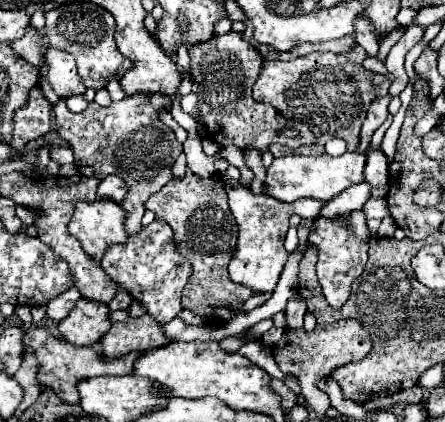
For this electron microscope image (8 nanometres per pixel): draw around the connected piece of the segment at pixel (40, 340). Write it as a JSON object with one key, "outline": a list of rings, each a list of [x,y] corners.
{"outline":[[[30,326],[24,346],[32,346],[36,352],[36,358],[40,358],[40,382],[42,386],[50,386],[64,402],[68,404],[78,404],[80,394],[76,392],[76,384],[86,378],[94,376],[128,376],[134,372],[134,360],[140,358],[146,352],[130,352],[120,358],[104,358],[100,352],[96,352],[92,346],[72,346],[64,340],[58,340],[50,330],[42,326]]]}

